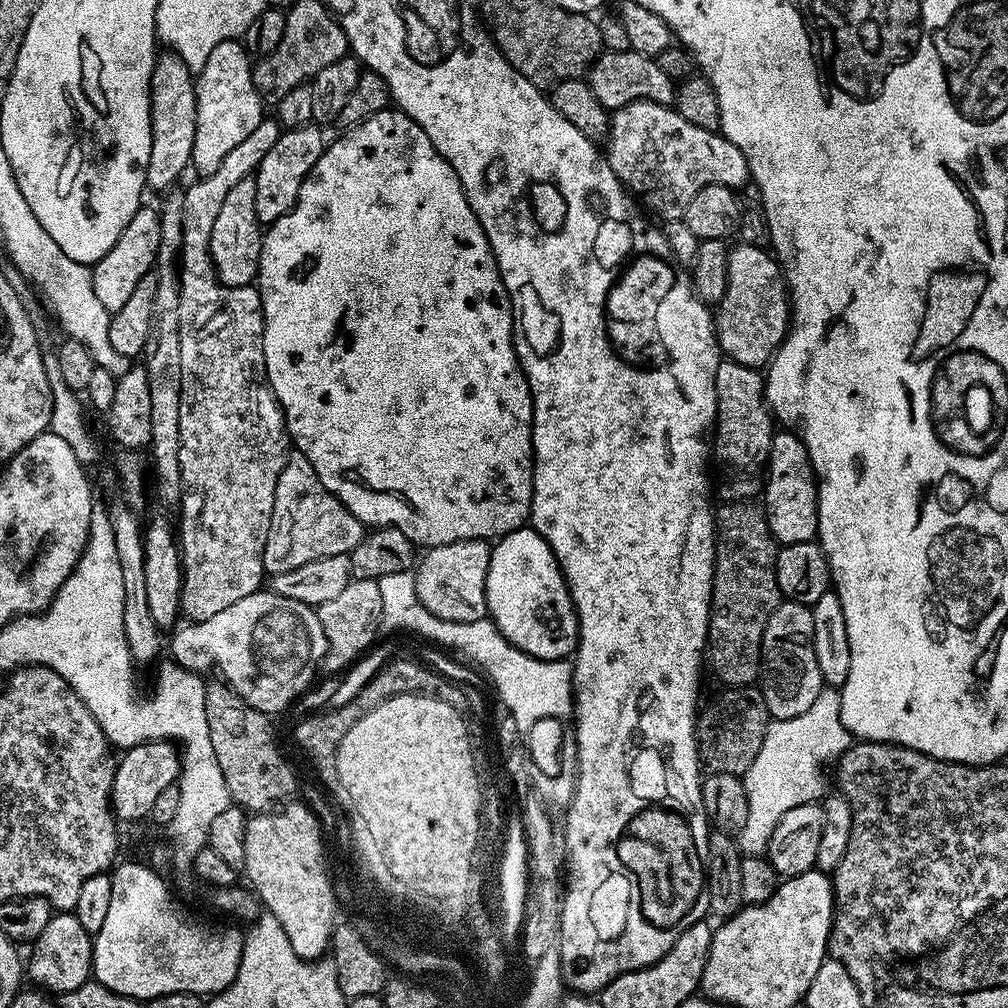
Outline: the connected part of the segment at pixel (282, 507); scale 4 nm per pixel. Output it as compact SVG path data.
M298 450L293 451L278 474L278 486L274 490L274 514L270 518L270 530L264 547L265 573L275 574L294 570L314 558L348 556L366 533L366 526L314 474L314 466Z

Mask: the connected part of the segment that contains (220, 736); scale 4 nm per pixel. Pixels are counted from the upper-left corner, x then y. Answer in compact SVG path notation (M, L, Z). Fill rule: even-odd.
M223 682L209 683L205 687L204 697L206 726L210 726L214 758L218 758L218 766L222 770L222 778L226 778L226 790L230 790L233 805L258 813L287 801L291 797L288 795L296 788L296 776L276 745L276 736L268 721L271 719L247 704L229 684Z

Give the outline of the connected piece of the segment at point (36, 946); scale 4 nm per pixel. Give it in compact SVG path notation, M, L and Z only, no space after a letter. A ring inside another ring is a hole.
M75 911L56 912L46 922L42 934L31 941L32 953L26 956L26 976L33 980L37 989L48 994L59 994L78 990L78 986L89 983L92 975L92 941L93 933L82 930Z

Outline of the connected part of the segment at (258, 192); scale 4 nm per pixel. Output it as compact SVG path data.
M310 123L304 128L290 128L281 131L280 136L270 146L266 158L255 170L256 189L254 190L254 210L258 214L261 225L267 226L282 218L296 204L302 182L308 173L322 158L326 147L326 139L315 123Z

